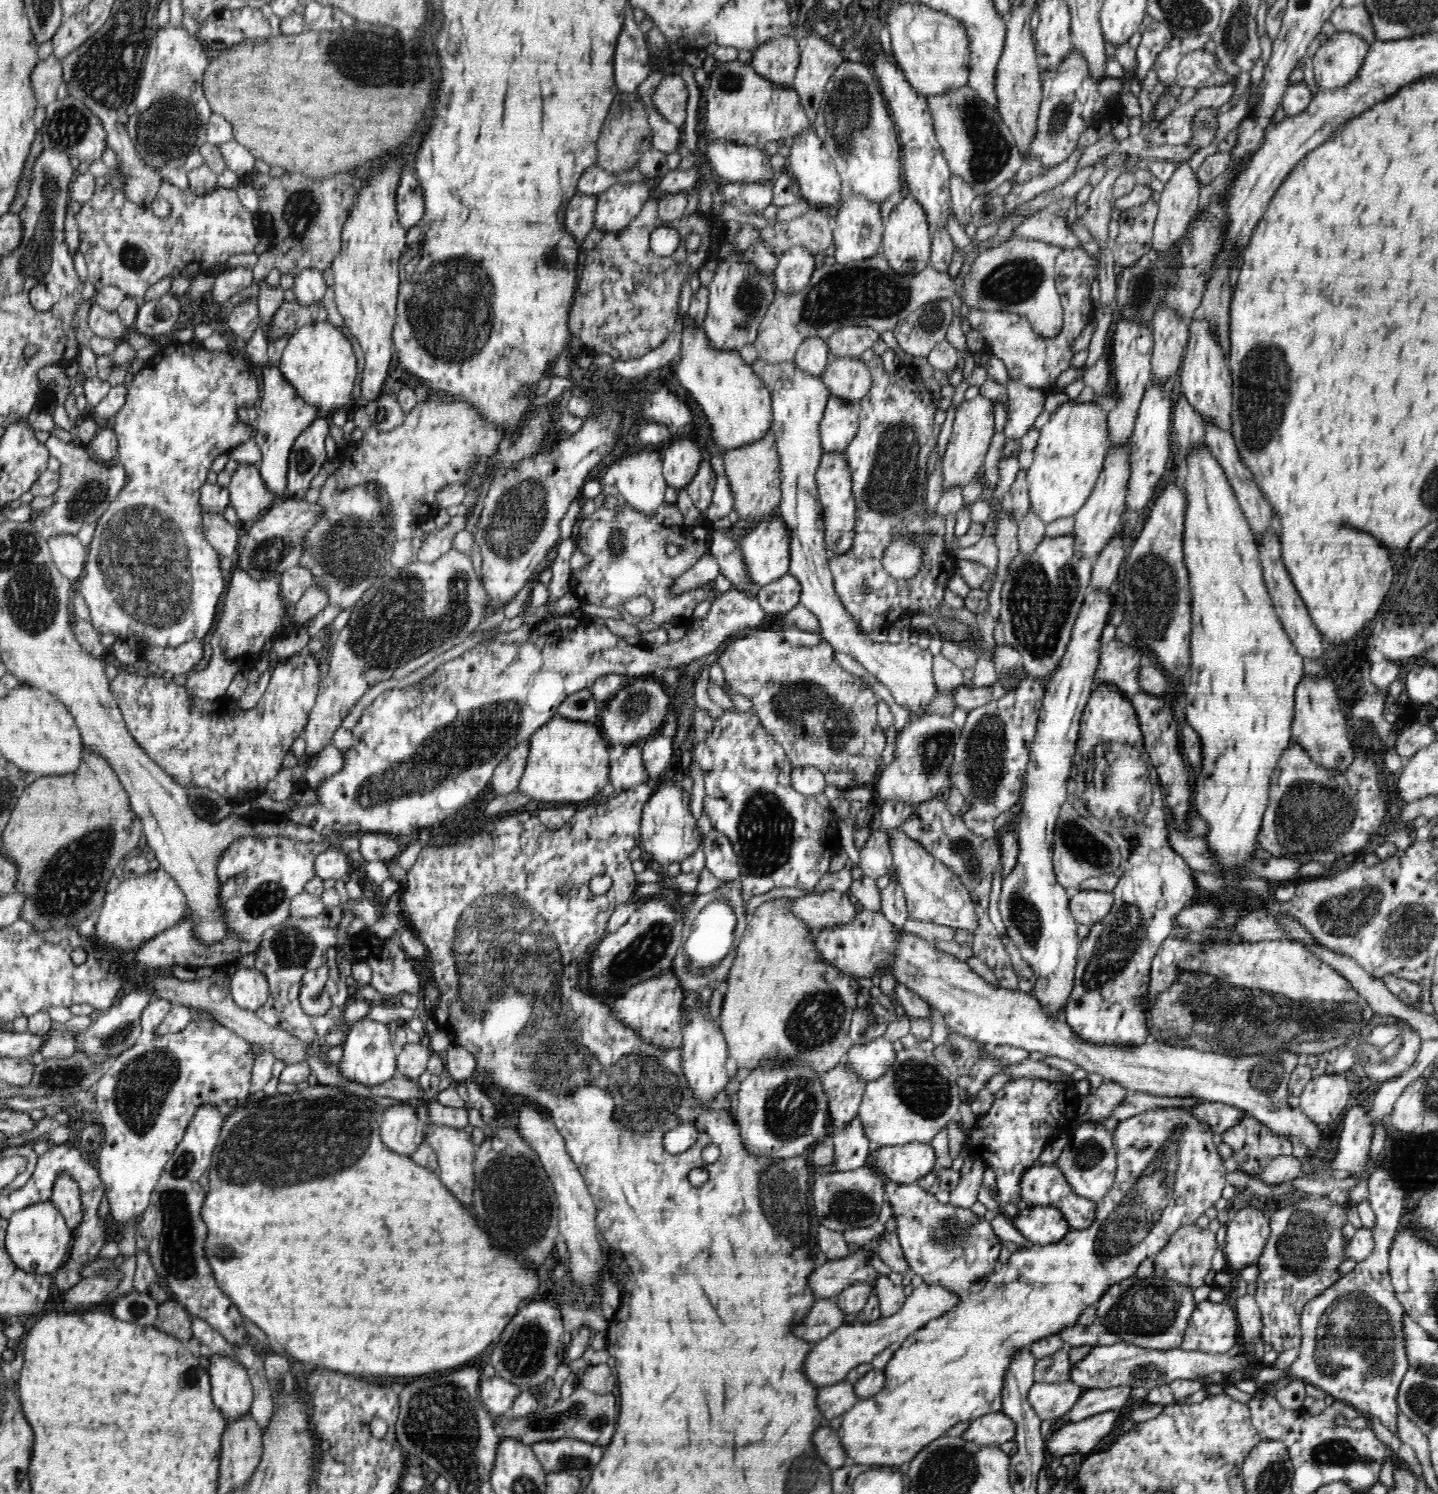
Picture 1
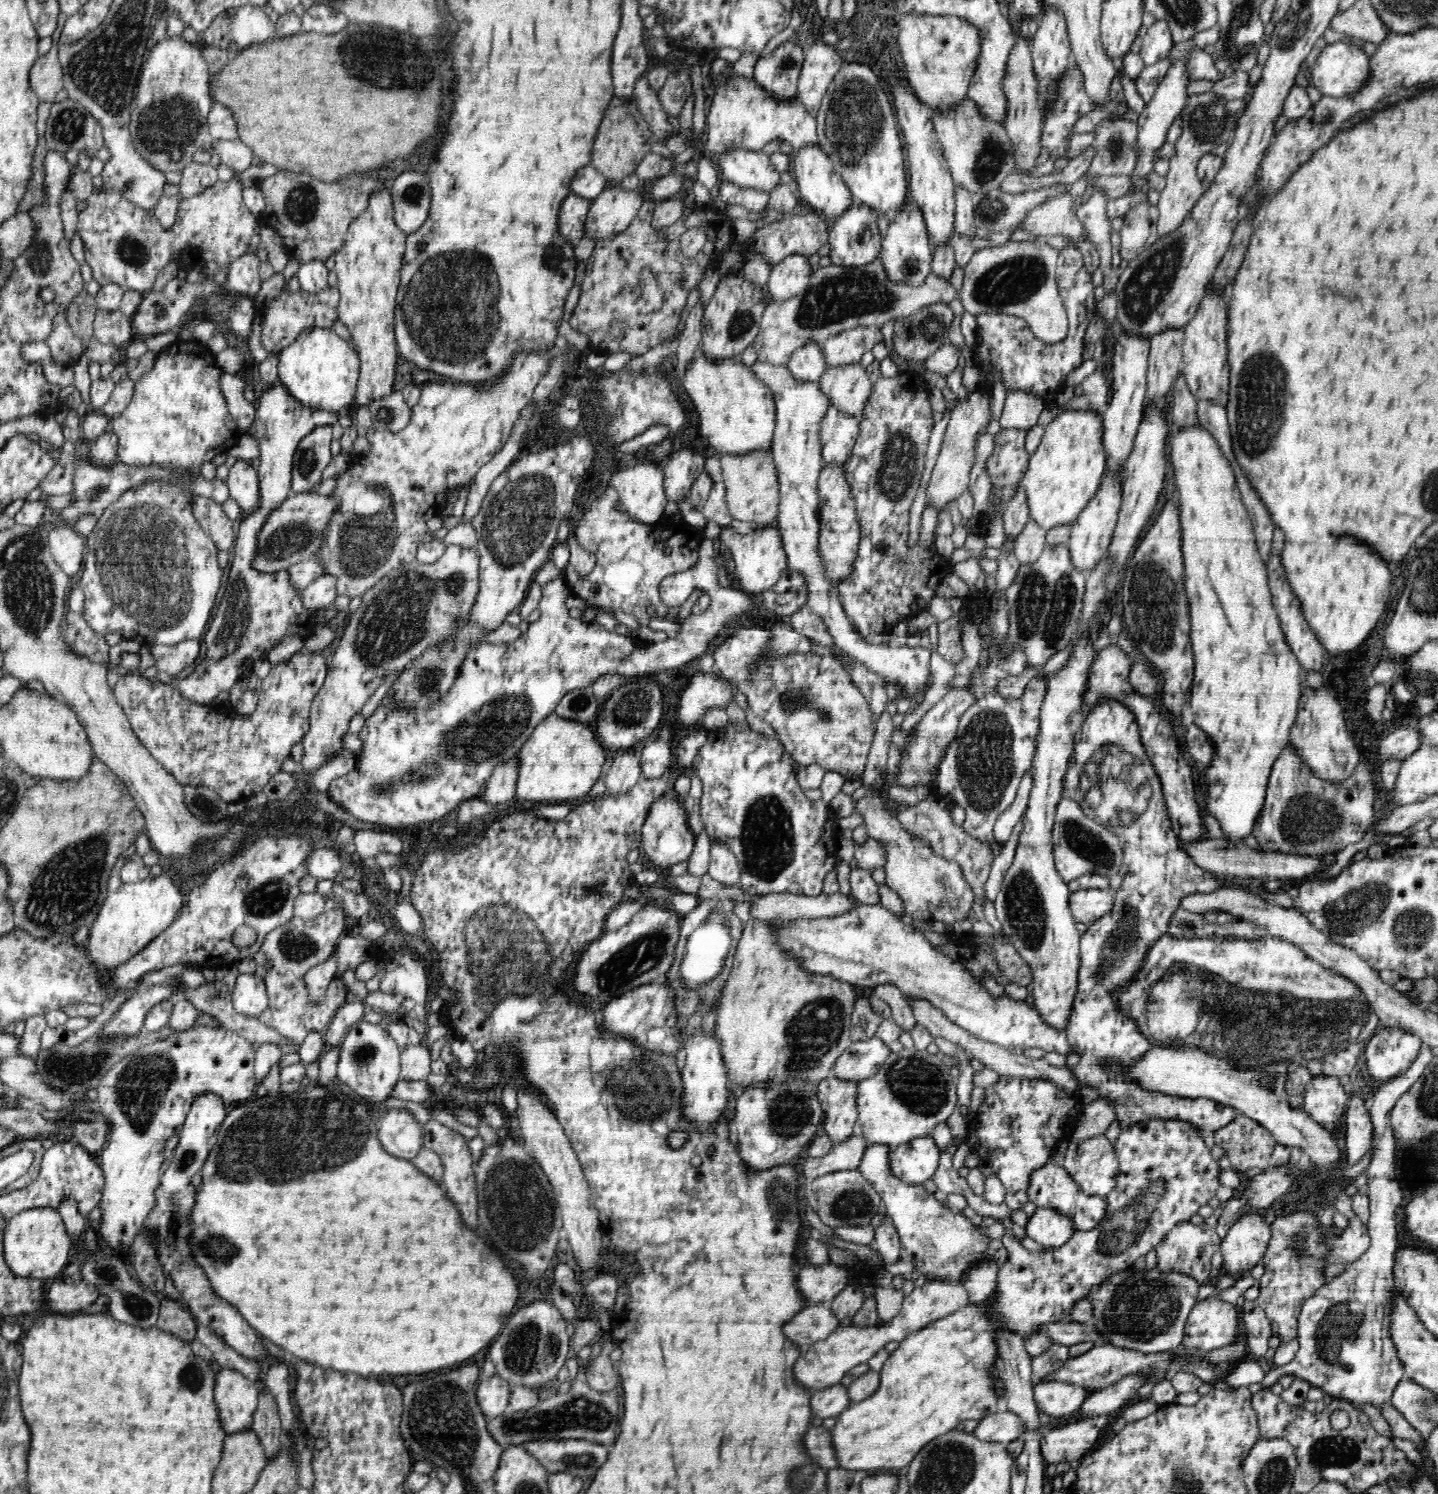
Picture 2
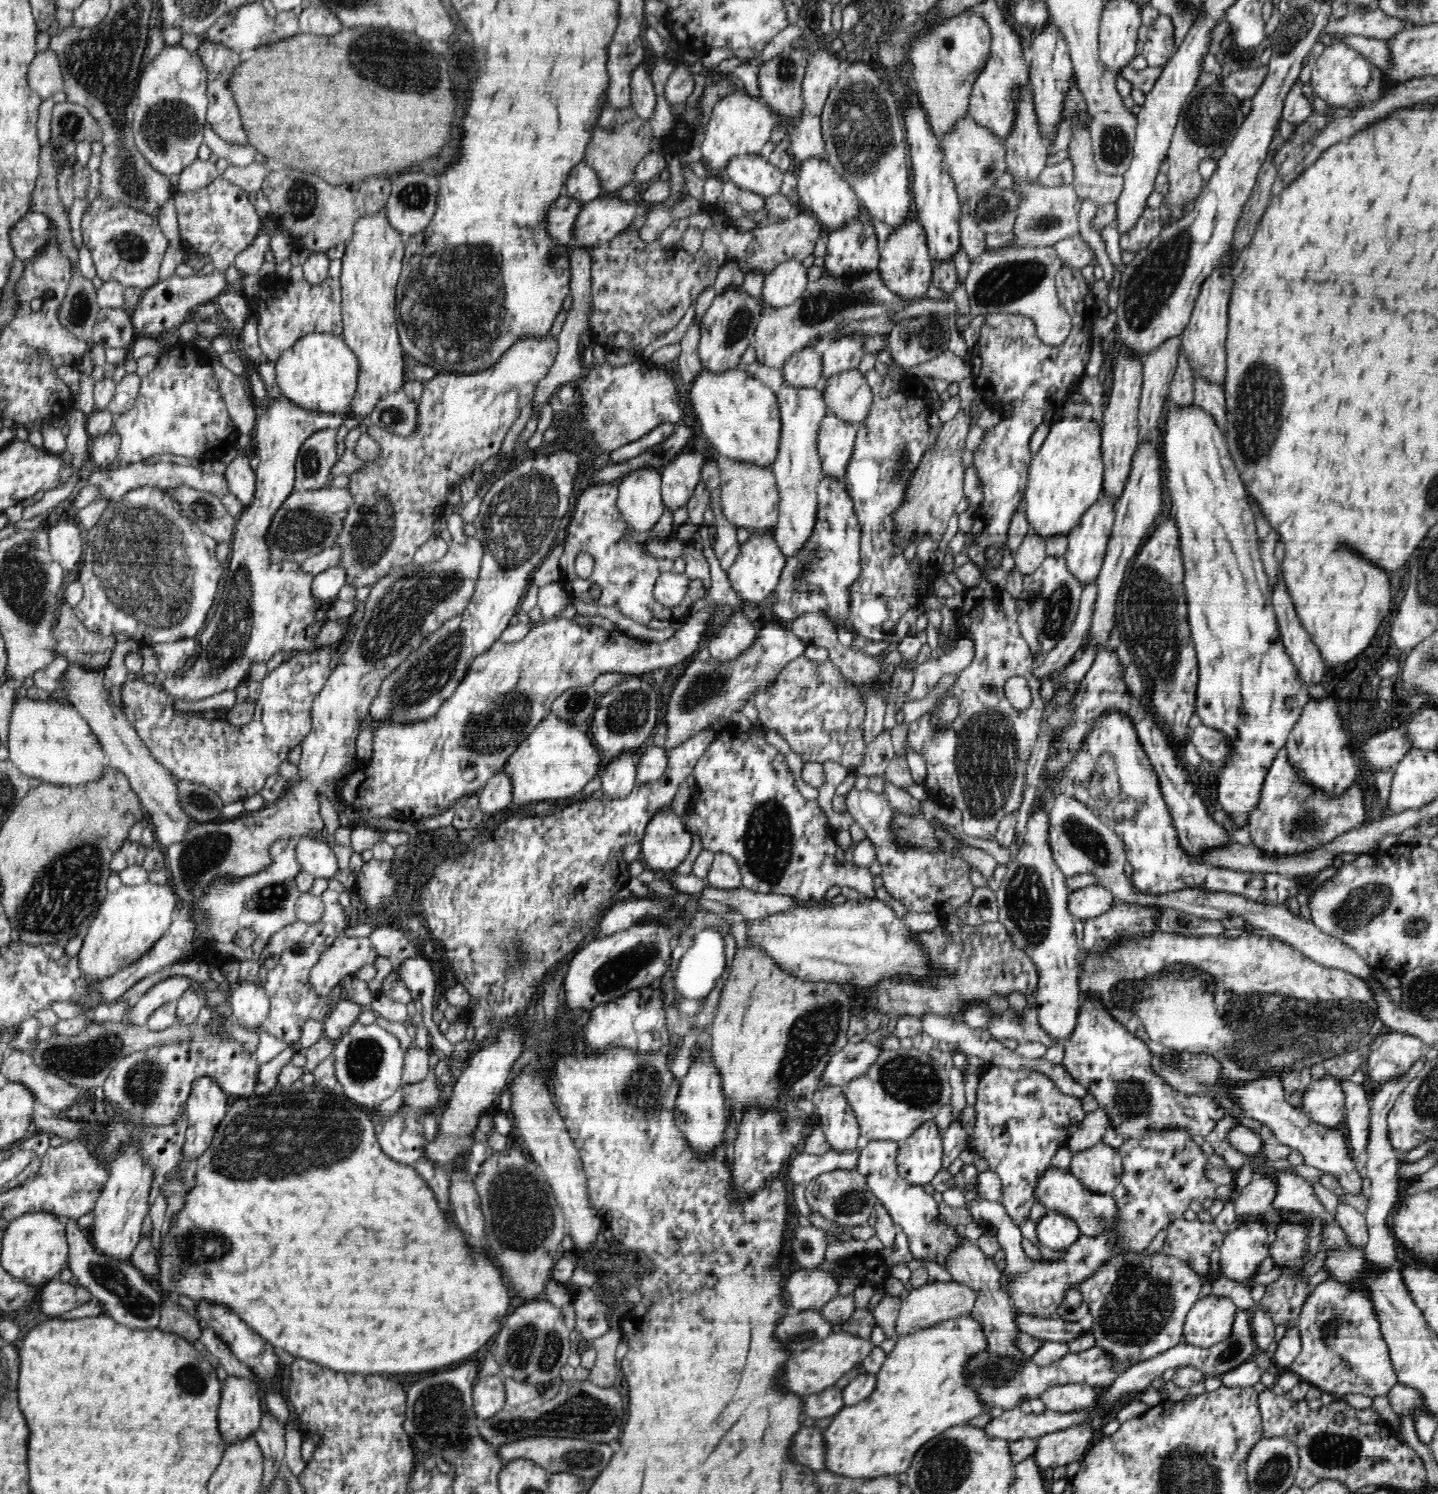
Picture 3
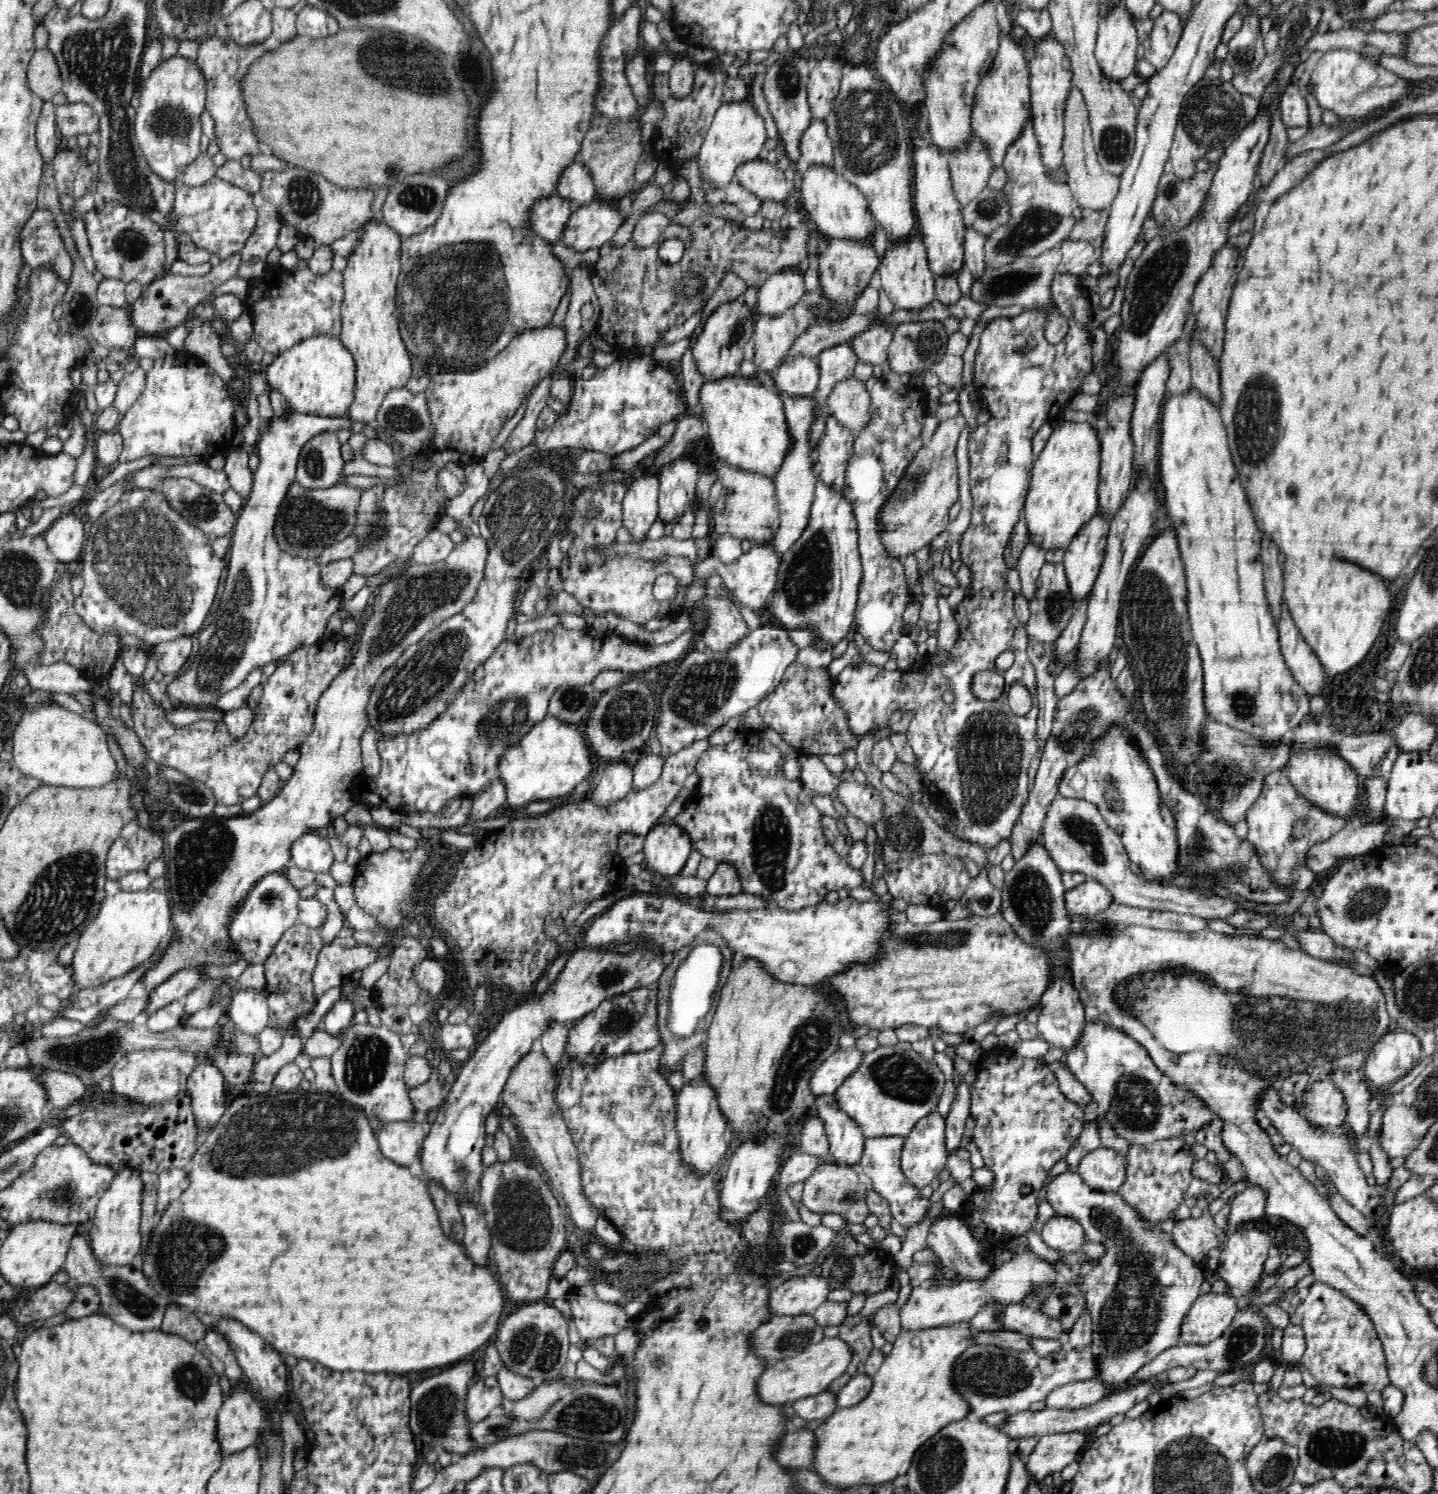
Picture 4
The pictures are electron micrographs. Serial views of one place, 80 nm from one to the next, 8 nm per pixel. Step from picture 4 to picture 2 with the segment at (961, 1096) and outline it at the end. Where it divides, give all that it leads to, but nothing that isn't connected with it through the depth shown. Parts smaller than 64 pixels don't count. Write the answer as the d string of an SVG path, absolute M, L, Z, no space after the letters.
M1150 1120L1148 1122L1138 1123L1136 1126L1132 1126L1132 1128L1121 1129L1121 1133L1113 1143L1120 1164L1120 1174L1118 1174L1114 1188L1104 1197L1108 1202L1108 1206L1107 1214L1103 1218L1102 1222L1100 1222L1096 1228L1089 1230L1088 1232L1074 1231L1071 1239L1065 1245L1056 1248L1045 1247L1042 1252L1034 1254L1028 1251L1025 1247L1022 1247L1022 1245L1017 1242L1016 1236L1012 1234L1012 1229L1009 1228L1009 1221L1011 1220L1011 1210L1009 1206L1004 1202L1001 1204L992 1204L986 1201L985 1198L980 1197L980 1195L976 1195L972 1189L970 1189L967 1180L961 1178L959 1173L953 1169L951 1158L954 1156L959 1144L960 1142L955 1142L952 1138L947 1149L941 1153L939 1166L933 1174L932 1180L936 1183L937 1190L940 1190L940 1192L946 1192L946 1194L960 1193L964 1195L964 1197L968 1199L968 1205L970 1208L973 1208L978 1214L982 1216L992 1216L994 1220L998 1220L1005 1225L1006 1234L1002 1238L1002 1243L1003 1246L1006 1247L1008 1256L1004 1264L999 1265L997 1268L995 1303L994 1301L988 1301L983 1305L974 1305L974 1303L969 1302L963 1309L957 1310L956 1312L941 1318L939 1321L931 1322L931 1324L926 1326L926 1328L910 1333L906 1338L901 1339L898 1348L889 1354L888 1360L886 1360L884 1367L881 1368L881 1372L879 1373L881 1382L876 1392L865 1400L852 1402L846 1410L841 1412L838 1416L836 1426L830 1430L830 1439L832 1439L833 1446L833 1460L835 1460L837 1464L835 1467L854 1471L872 1470L872 1472L874 1472L875 1470L884 1470L886 1472L897 1473L898 1470L904 1468L904 1466L908 1466L909 1463L912 1462L912 1459L916 1454L918 1454L918 1452L920 1452L920 1449L923 1446L928 1445L934 1438L955 1430L960 1422L964 1422L965 1420L982 1420L986 1416L995 1414L998 1410L998 1402L996 1395L994 1395L994 1391L992 1390L992 1374L996 1374L996 1368L998 1368L998 1363L996 1363L996 1330L998 1330L1000 1326L1005 1326L1007 1330L1019 1334L1021 1338L1024 1339L1026 1336L1030 1336L1030 1334L1038 1334L1040 1328L1042 1328L1044 1324L1052 1324L1052 1322L1060 1321L1069 1322L1068 1314L1070 1314L1072 1306L1074 1306L1078 1300L1085 1298L1090 1287L1106 1280L1116 1271L1128 1270L1128 1268L1132 1266L1140 1256L1148 1254L1148 1252L1154 1250L1154 1248L1156 1249L1158 1244L1162 1242L1164 1236L1166 1236L1166 1234L1168 1234L1168 1232L1170 1232L1178 1222L1190 1221L1190 1218L1198 1212L1200 1206L1208 1204L1208 1202L1216 1196L1216 1190L1218 1190L1221 1185L1220 1174L1222 1171L1218 1165L1218 1161L1212 1158L1210 1147L1206 1145L1202 1133L1200 1133L1199 1130L1196 1130L1196 1128L1193 1128L1192 1125L1188 1124L1188 1121Z

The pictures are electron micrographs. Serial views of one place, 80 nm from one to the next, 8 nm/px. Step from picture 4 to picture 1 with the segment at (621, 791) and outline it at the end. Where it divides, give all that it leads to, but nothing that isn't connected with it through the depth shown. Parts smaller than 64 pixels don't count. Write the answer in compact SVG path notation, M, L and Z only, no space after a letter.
M614 745L609 750L610 784L618 792L647 780L642 749L636 745Z

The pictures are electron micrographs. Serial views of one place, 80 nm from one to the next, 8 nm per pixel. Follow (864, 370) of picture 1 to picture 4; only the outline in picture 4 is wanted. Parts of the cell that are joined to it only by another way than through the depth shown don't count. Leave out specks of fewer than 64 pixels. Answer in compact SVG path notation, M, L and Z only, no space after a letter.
M848 377L834 385L828 395L828 412L845 429L856 436L862 433L872 416L870 391L866 383L854 377Z

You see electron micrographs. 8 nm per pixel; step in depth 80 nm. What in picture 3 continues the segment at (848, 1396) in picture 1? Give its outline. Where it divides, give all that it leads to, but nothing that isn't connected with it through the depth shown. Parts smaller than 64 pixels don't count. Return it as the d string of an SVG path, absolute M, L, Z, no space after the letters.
M836 1385L829 1386L820 1394L810 1394L803 1400L805 1400L803 1416L815 1419L836 1416L842 1408L845 1408L842 1389Z

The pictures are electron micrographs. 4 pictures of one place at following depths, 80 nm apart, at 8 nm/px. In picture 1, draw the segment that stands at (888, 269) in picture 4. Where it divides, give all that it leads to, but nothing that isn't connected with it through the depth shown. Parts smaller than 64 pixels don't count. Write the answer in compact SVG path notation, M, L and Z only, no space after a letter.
M912 193L896 204L884 225L884 234L881 242L882 252L886 262L895 273L907 275L922 273L929 264L931 255L932 233L929 231L927 217L922 205L914 199Z

